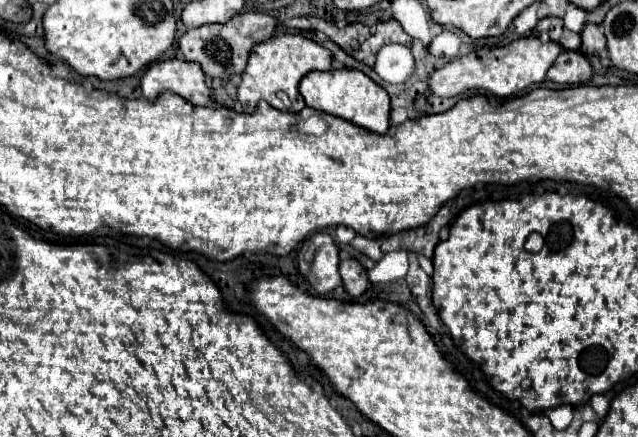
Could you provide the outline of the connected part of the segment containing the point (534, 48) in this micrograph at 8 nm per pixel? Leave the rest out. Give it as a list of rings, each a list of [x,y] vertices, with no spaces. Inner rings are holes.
[[[535,35],[515,39],[505,47],[495,47],[495,49],[479,47],[455,61],[443,65],[441,69],[431,71],[429,89],[437,97],[455,97],[455,95],[461,95],[461,93],[473,91],[473,89],[489,91],[495,97],[509,97],[513,93],[527,89],[533,83],[541,83],[545,79],[547,69],[553,65],[553,61],[557,59],[557,55],[561,51],[563,49],[557,43],[553,43],[553,41],[541,43]]]

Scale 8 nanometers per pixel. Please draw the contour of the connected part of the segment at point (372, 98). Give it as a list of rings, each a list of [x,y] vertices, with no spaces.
[[[347,67],[329,69],[329,71],[311,71],[299,83],[299,93],[305,99],[305,103],[313,109],[319,109],[329,115],[337,115],[375,133],[387,133],[389,129],[389,111],[391,111],[389,95],[363,71],[347,69]]]

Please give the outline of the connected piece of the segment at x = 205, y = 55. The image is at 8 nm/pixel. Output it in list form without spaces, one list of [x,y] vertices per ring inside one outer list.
[[[239,13],[235,19],[223,25],[201,25],[195,29],[189,29],[179,39],[179,49],[187,61],[195,61],[201,65],[203,73],[207,77],[219,77],[229,79],[231,75],[241,75],[247,57],[253,45],[259,41],[265,41],[275,33],[275,19],[265,13]]]

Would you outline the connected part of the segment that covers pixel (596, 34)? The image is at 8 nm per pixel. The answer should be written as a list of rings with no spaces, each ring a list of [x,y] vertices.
[[[587,23],[587,25],[583,27],[583,31],[581,31],[581,45],[583,45],[583,51],[585,51],[587,55],[599,55],[601,51],[607,49],[605,37],[603,37],[599,25]]]

